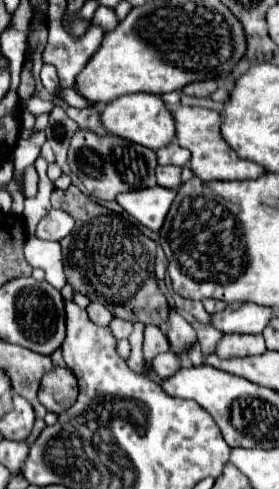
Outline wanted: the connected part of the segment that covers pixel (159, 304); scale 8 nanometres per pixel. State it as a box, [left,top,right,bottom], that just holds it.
[51,186,171,326]

